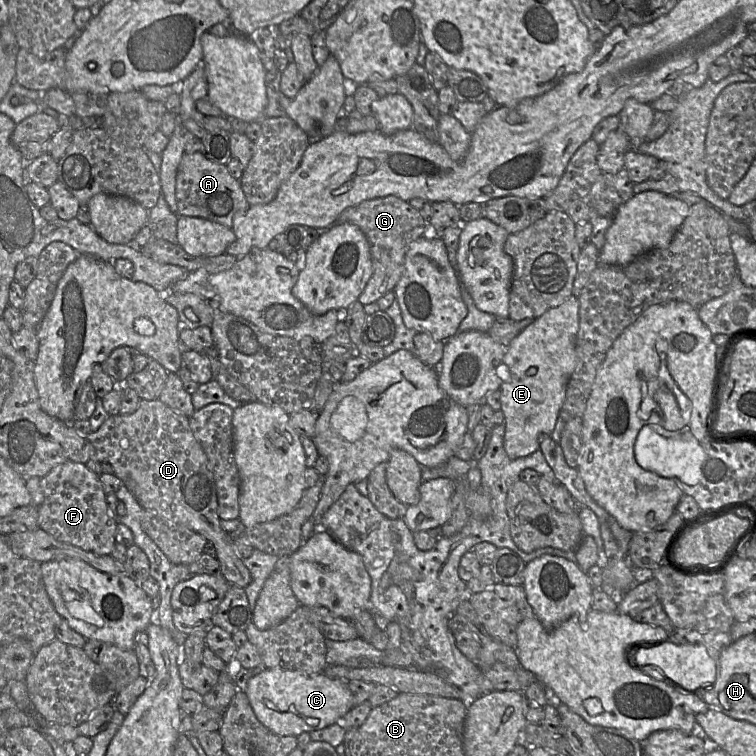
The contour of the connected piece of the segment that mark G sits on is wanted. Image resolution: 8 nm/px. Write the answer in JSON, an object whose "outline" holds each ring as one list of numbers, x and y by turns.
{"outline":[[393,195,366,200,348,207,342,211,336,223,351,223,358,226,370,245,373,273,357,300,363,305,376,303,388,292,393,292,402,276,409,245,414,240,425,236,424,234,429,228,428,221,418,210,407,201]]}

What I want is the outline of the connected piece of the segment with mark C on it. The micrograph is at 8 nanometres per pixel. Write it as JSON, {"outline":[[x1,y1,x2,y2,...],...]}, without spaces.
{"outline":[[265,669,251,678,246,692,257,719,272,733,295,736,340,724,355,706,348,682,323,673]]}

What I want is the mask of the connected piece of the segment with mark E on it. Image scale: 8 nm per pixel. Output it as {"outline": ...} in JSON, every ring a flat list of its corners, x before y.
{"outline":[[570,296,520,331,507,347,496,373,502,379,501,411,505,420,504,449,512,460,539,450,544,437,553,433,564,403,568,381,576,367,579,300]]}

